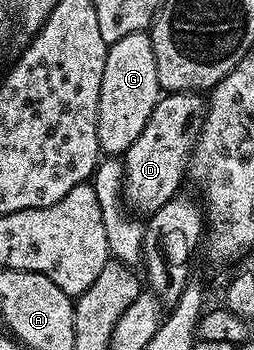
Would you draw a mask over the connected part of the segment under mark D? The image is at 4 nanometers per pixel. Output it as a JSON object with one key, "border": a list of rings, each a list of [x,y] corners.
{"border":[[[171,91],[163,94],[152,109],[152,117],[148,117],[148,125],[132,141],[124,156],[124,202],[127,208],[139,216],[149,217],[156,209],[160,209],[169,199],[179,194],[182,178],[188,175],[188,160],[194,152],[194,146],[202,132],[202,122],[206,120],[207,100],[201,94],[192,91]]]}

